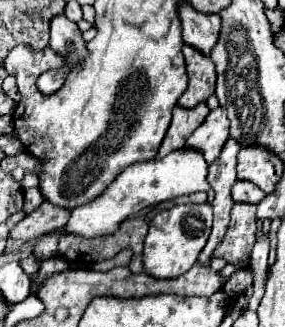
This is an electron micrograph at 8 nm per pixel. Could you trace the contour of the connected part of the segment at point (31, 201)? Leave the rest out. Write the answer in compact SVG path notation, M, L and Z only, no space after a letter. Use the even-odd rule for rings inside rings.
M29 188L29 190L25 190L25 206L23 206L23 210L25 210L27 214L33 212L41 202L43 202L43 196L39 194L37 188Z

